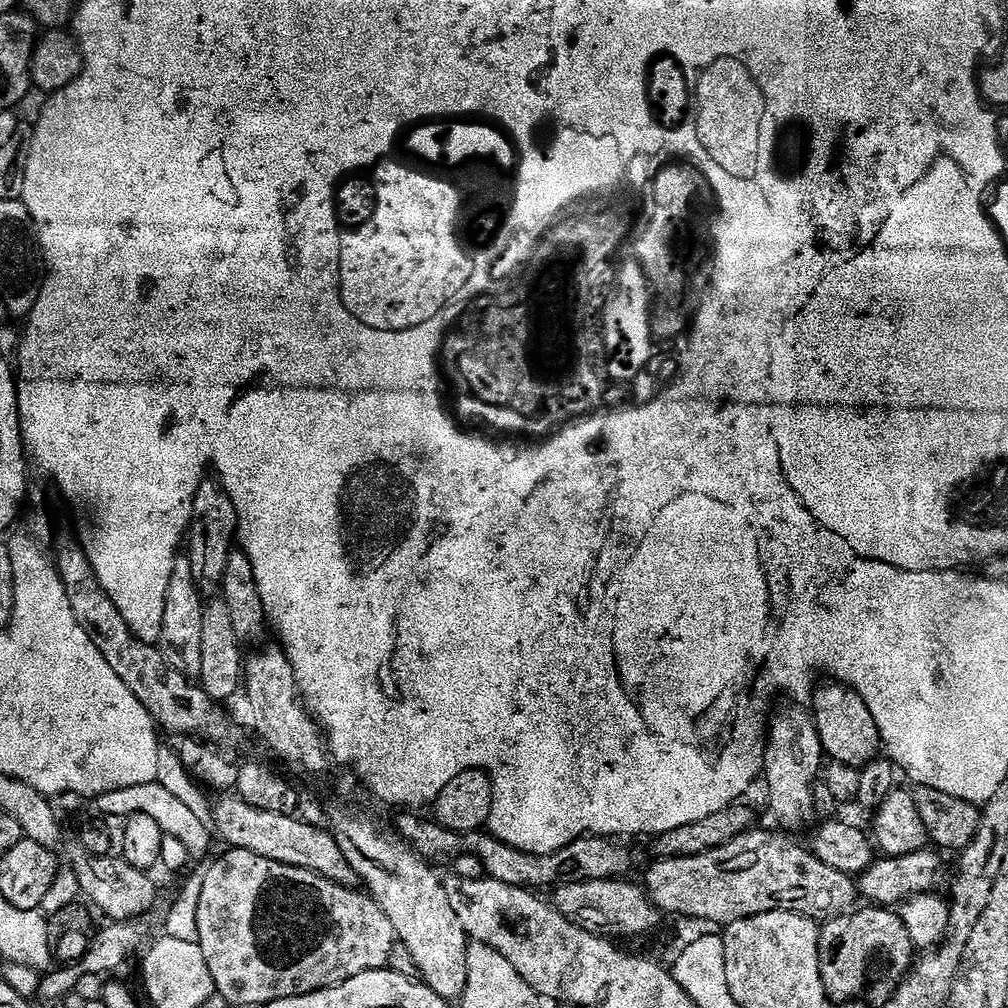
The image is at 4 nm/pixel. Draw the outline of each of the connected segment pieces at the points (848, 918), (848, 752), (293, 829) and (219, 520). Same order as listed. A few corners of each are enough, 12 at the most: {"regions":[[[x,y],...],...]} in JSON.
{"regions":[[[899,911],[836,916],[820,929],[820,973],[831,1003],[851,1005],[870,956],[884,952],[896,993],[918,949]],[[853,688],[815,689],[824,755],[861,770],[881,755],[878,722]],[[235,794],[212,810],[229,849],[310,870],[344,888],[356,871],[327,827],[254,810]],[[205,478],[186,537],[205,593],[223,585],[238,521],[232,499]]]}

